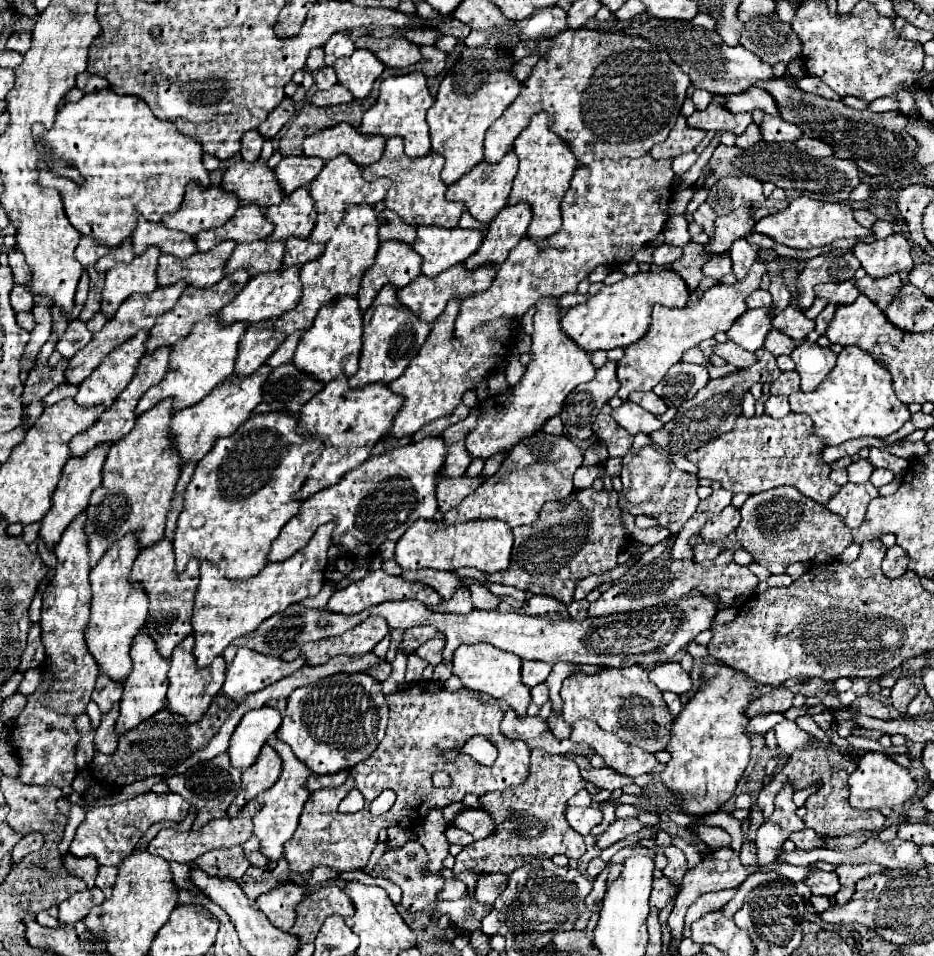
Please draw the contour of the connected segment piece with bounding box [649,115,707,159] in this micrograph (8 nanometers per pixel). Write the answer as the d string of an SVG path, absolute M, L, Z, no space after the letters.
M679 115L675 127L673 127L671 133L669 133L669 137L667 137L663 143L653 145L649 153L651 153L655 159L661 159L661 157L677 157L677 155L681 155L681 153L693 151L693 147L697 147L697 145L703 141L705 135L707 135L707 131L689 127L689 125L687 125L687 117L685 117L685 115Z

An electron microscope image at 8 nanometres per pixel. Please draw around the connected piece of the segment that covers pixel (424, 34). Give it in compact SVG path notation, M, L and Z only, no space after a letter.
M415 29L407 35L407 39L417 43L417 45L433 45L437 37L439 37L439 33L431 31L431 29Z

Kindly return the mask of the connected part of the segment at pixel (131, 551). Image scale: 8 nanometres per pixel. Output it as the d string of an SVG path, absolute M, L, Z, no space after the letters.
M127 533L127 537L115 541L101 561L91 569L91 621L87 625L87 647L91 655L99 663L101 671L115 681L123 681L131 671L129 647L137 631L145 625L147 619L147 593L143 593L141 585L131 585L131 565L139 553L137 533Z

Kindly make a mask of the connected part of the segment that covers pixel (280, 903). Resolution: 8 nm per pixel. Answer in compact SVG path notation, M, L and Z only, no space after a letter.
M285 881L279 887L273 887L271 891L263 893L257 897L257 907L269 917L269 921L283 929L289 931L291 925L295 923L295 907L309 895L307 885L299 885L293 881Z

